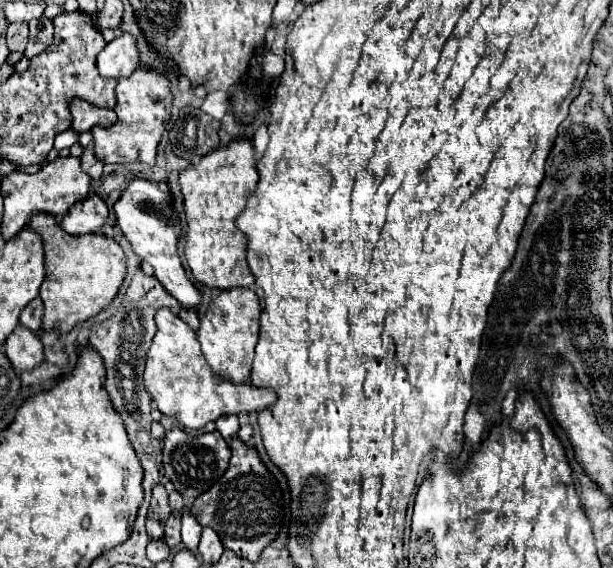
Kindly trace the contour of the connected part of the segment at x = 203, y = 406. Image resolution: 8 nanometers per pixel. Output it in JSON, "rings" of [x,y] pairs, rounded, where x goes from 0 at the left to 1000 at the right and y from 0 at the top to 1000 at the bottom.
{"rings":[[[261,542],[251,556],[254,588],[241,616],[235,676],[254,708],[258,722],[274,732],[287,732],[300,754],[330,754],[339,743],[352,743],[365,729],[424,725],[447,711],[450,697],[440,683],[414,683],[411,676],[382,676],[352,662],[330,627],[320,581],[313,581],[294,556],[274,542]]]}

